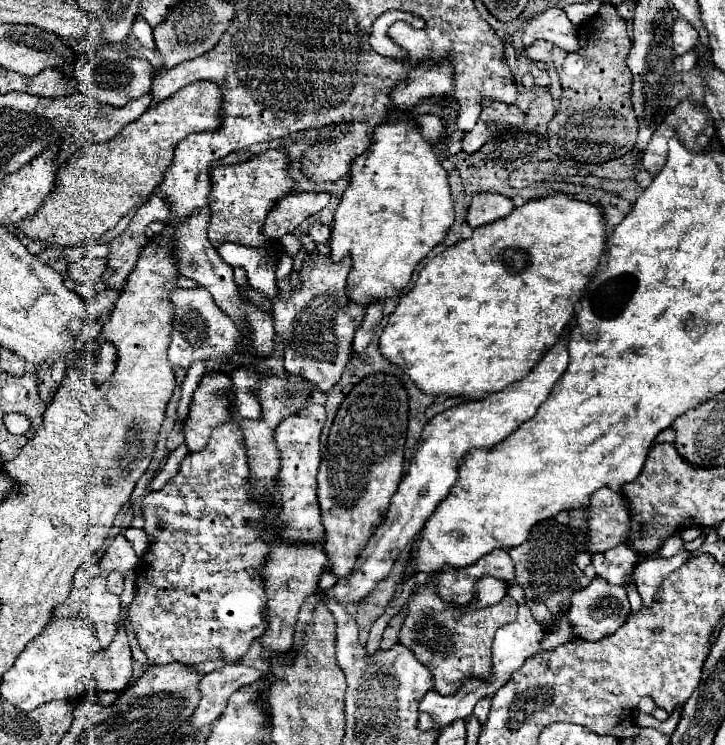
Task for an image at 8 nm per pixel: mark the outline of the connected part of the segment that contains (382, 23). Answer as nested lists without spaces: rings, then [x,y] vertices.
[[[389,10],[385,14],[381,14],[375,24],[373,24],[373,30],[371,30],[371,36],[369,36],[369,42],[371,46],[375,48],[375,52],[379,52],[381,56],[391,56],[391,58],[405,58],[407,52],[387,34],[389,26],[395,22],[395,20],[405,20],[407,24],[411,24],[413,28],[423,28],[423,18],[419,16],[413,16],[409,12],[399,12],[399,10]]]

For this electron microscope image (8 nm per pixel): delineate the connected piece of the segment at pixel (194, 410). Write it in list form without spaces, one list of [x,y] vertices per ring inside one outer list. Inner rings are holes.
[[[209,372],[201,378],[197,392],[193,394],[189,420],[183,428],[185,444],[191,452],[203,450],[211,430],[229,420],[229,392],[233,382],[223,372]]]

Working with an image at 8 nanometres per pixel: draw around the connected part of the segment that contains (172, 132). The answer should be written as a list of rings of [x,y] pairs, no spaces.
[[[193,82],[173,98],[151,106],[139,120],[129,124],[117,140],[109,140],[109,144],[87,144],[77,160],[69,160],[69,164],[55,174],[55,188],[41,206],[37,218],[25,220],[25,234],[47,244],[73,246],[77,244],[77,228],[81,228],[85,230],[83,242],[97,242],[107,232],[105,226],[117,226],[125,214],[159,190],[159,184],[173,162],[175,146],[183,138],[193,132],[217,130],[221,126],[221,100],[223,90],[215,82]]]

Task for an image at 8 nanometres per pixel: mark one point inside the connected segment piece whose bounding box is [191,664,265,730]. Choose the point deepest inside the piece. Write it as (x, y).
(216, 687)

